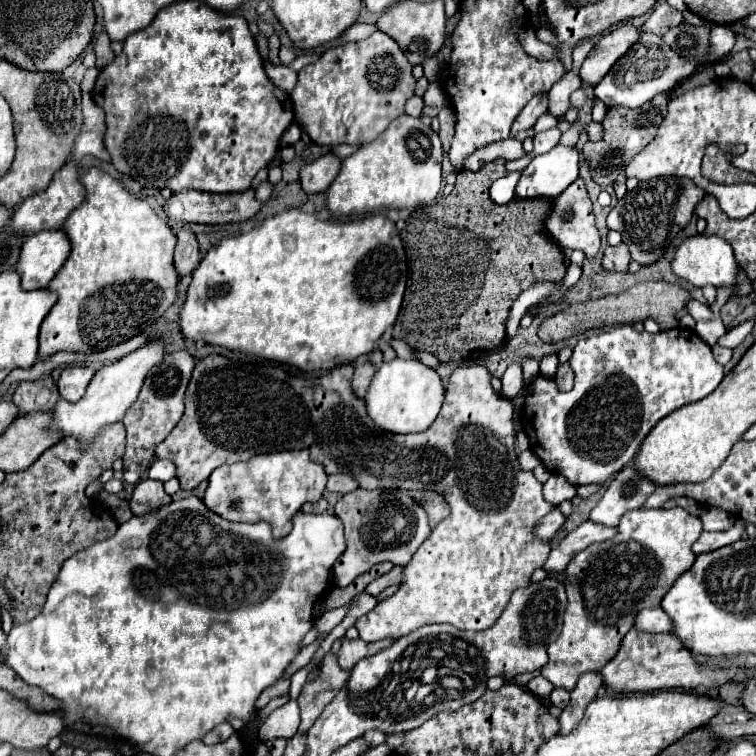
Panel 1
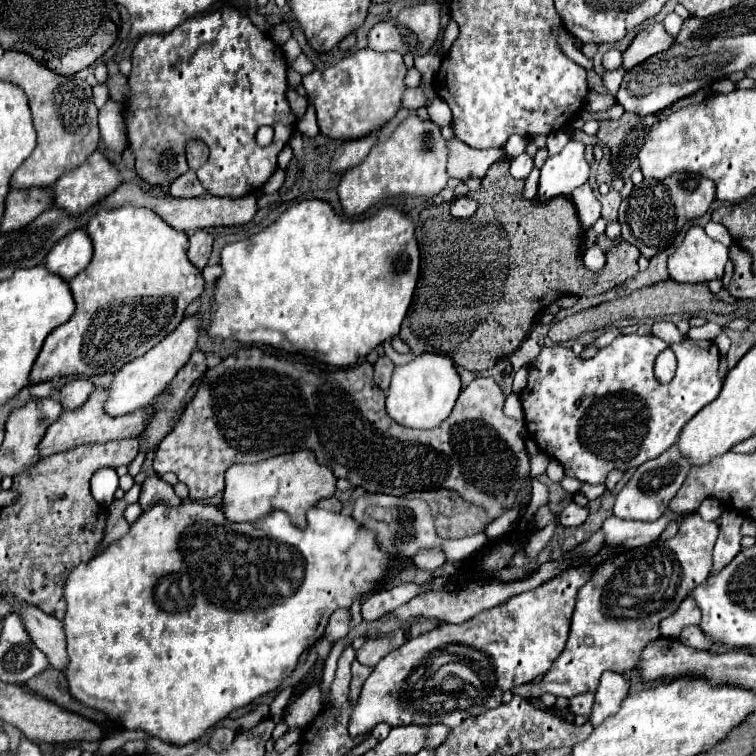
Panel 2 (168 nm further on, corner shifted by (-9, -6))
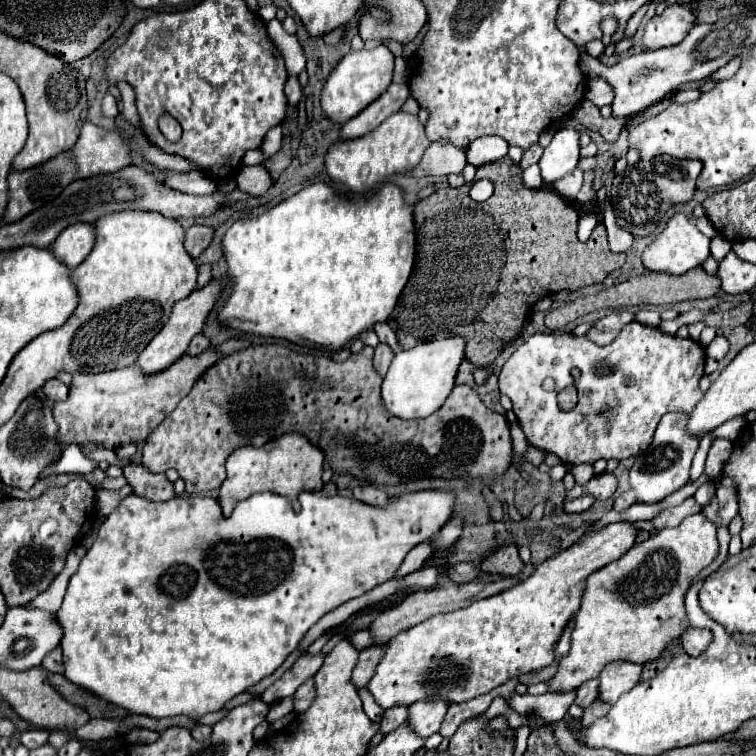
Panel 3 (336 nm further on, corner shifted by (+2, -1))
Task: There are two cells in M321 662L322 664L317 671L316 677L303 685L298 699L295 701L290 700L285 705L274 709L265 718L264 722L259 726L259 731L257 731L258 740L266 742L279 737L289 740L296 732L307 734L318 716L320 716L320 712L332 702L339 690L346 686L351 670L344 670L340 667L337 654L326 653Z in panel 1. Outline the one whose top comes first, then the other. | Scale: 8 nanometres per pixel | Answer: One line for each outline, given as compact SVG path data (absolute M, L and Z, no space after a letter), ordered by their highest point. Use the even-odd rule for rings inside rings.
M326 653L321 661L316 677L303 685L298 703L301 721L298 733L307 734L320 712L325 709L339 690L346 686L351 670L340 667L337 654Z
M298 700L288 701L285 705L274 709L259 726L257 738L261 742L283 738L289 740L299 728L301 711Z

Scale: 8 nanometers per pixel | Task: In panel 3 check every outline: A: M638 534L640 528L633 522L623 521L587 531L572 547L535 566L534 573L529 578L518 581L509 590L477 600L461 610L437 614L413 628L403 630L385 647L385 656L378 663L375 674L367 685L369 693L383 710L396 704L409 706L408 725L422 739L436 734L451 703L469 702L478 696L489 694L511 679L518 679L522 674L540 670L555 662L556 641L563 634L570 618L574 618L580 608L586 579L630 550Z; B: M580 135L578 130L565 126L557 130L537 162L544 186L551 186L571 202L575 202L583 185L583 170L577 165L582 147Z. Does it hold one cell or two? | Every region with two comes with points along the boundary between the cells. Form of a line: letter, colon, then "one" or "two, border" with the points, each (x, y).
A: two, border (451, 702), (443, 698), (427, 697), (409, 706)
B: two, border (577, 165), (563, 176), (550, 185)

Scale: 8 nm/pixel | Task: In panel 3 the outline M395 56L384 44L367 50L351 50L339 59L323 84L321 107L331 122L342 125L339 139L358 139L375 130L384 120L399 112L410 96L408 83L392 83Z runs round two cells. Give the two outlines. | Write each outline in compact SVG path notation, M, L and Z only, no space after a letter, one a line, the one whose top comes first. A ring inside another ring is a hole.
M382 44L372 50L351 50L344 58L339 59L321 90L321 107L327 119L343 125L380 98L392 83L394 58L389 47Z
M390 83L380 98L342 125L339 139L358 139L372 132L392 114L399 112L410 95L408 83Z

